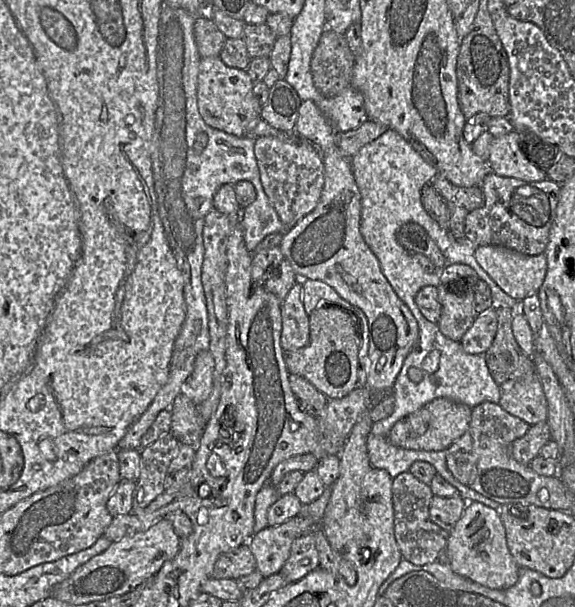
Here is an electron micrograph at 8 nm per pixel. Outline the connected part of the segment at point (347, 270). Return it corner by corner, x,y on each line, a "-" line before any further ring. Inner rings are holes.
312,100
302,101
295,124
295,133
312,143
319,151
324,166
324,186
318,204
295,226
286,229
280,249
295,274
311,280
322,281
331,286
344,300
359,308
368,324
368,357
371,366
366,373
366,385
372,392
387,392
394,385
403,362
418,341
418,323
407,305
397,296
381,271
377,257
365,243
360,233
361,195
356,184
350,159
336,145
336,131

